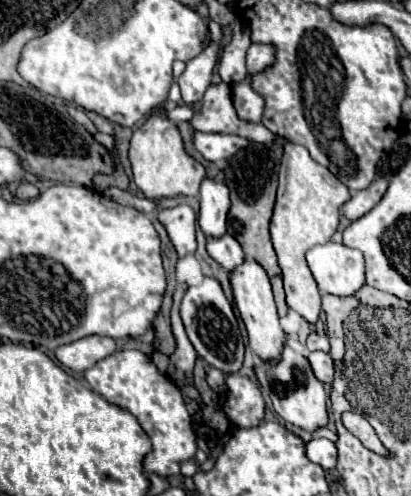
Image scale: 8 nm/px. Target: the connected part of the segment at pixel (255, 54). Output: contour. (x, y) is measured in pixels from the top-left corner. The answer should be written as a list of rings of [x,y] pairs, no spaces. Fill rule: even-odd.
[[[252,44],[250,46],[250,50],[246,54],[246,64],[248,64],[250,74],[264,70],[272,62],[274,62],[274,48],[272,46],[266,46],[266,44]]]

